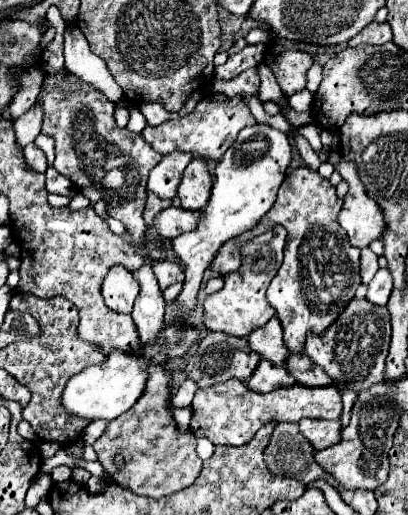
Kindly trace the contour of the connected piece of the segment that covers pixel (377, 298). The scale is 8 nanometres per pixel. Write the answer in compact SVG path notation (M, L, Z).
M380 268L376 272L376 276L372 278L372 282L368 284L366 300L370 300L372 304L378 304L378 306L386 306L390 292L392 292L392 276L390 276L390 270L388 268Z

